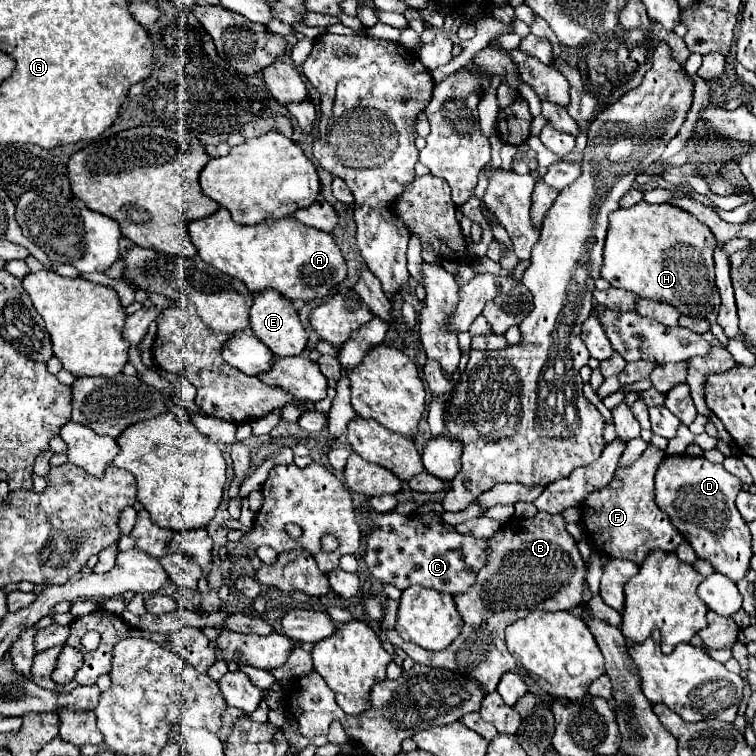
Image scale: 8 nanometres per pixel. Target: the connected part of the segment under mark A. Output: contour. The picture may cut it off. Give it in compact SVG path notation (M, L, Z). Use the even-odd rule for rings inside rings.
M219 208L213 216L191 222L189 232L201 260L223 274L243 280L251 292L275 288L289 300L309 302L327 298L347 278L347 264L333 234L305 226L293 216L243 226L233 222L225 208Z

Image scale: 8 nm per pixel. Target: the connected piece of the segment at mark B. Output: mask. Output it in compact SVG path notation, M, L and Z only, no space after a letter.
M537 512L535 518L511 518L507 520L493 538L489 538L487 562L477 572L473 586L467 592L455 594L453 600L463 618L463 630L457 640L445 650L429 652L413 642L401 640L401 636L391 630L387 640L399 646L411 660L425 666L447 668L453 672L465 672L475 680L485 684L485 692L493 692L501 676L515 670L515 660L505 648L505 628L525 618L531 610L559 612L571 610L585 600L585 562L575 546L577 542L567 534L565 520L561 514Z

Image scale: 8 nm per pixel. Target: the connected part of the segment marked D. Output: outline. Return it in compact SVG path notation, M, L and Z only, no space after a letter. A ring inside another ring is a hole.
M667 456L655 474L655 502L671 518L675 528L695 548L697 556L709 560L715 572L739 582L749 572L753 558L751 532L735 508L741 480L729 474L723 464L711 464L705 458Z

